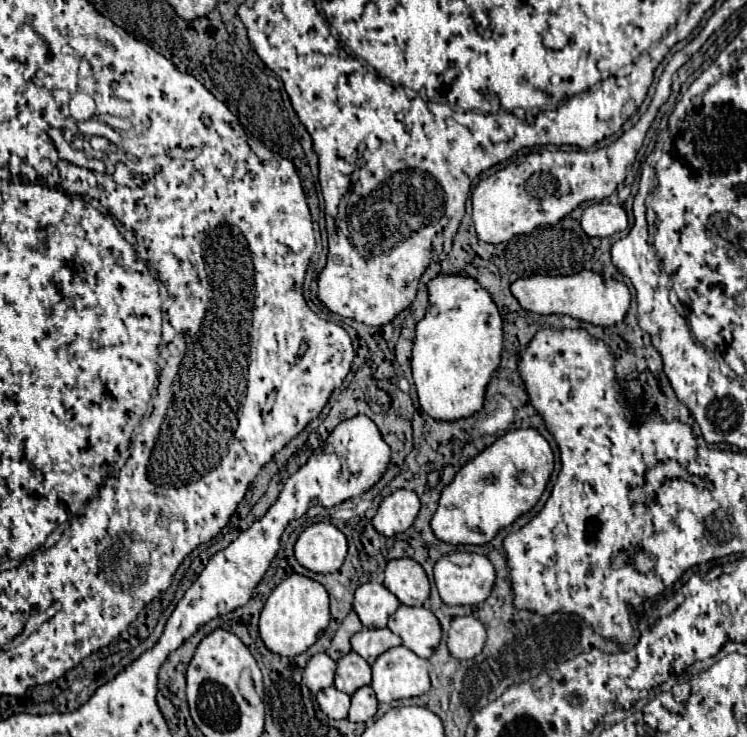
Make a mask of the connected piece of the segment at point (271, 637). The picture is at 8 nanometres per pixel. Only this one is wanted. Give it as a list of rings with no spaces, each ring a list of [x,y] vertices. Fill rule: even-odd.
[[[290,575],[268,597],[260,615],[260,637],[276,655],[300,655],[312,647],[330,623],[330,607],[326,589],[304,575]]]

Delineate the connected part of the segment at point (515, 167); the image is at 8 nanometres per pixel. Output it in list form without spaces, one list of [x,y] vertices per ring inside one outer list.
[[[678,51],[672,55],[666,65],[656,93],[650,101],[648,111],[640,117],[640,121],[622,133],[618,141],[608,147],[594,151],[534,151],[530,155],[522,155],[516,161],[508,163],[504,169],[494,175],[482,179],[478,187],[472,191],[472,209],[474,209],[474,229],[484,243],[504,243],[516,235],[530,233],[536,227],[554,225],[568,213],[572,213],[584,201],[602,201],[610,197],[616,187],[626,179],[638,149],[650,129],[656,111],[670,97],[672,75],[688,61],[688,57]]]

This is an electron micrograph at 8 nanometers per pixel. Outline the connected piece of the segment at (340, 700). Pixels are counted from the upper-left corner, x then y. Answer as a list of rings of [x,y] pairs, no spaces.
[[[328,687],[316,695],[316,701],[320,709],[330,717],[330,719],[346,719],[348,709],[350,709],[350,695],[338,691],[336,687]]]

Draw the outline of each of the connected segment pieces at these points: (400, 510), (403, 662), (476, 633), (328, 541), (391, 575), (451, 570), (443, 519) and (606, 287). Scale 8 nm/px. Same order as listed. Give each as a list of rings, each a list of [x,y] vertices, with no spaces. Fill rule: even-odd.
[[[398,489],[382,501],[372,523],[376,531],[380,531],[384,537],[394,537],[398,533],[404,533],[414,523],[418,511],[418,495],[410,489]]]
[[[398,645],[382,653],[372,665],[372,683],[380,703],[420,697],[430,689],[428,661]]]
[[[472,615],[456,617],[448,631],[448,649],[458,659],[472,659],[482,653],[486,627]]]
[[[316,523],[300,533],[294,553],[298,563],[306,569],[316,573],[334,573],[346,559],[348,541],[332,523]]]
[[[394,559],[384,571],[384,587],[394,593],[404,605],[422,607],[430,597],[430,581],[414,559]]]
[[[450,553],[440,557],[440,561],[434,567],[434,581],[438,587],[438,593],[446,605],[478,605],[484,603],[490,597],[490,591],[494,587],[496,571],[488,557],[478,553]]]
[[[512,429],[500,439],[496,439],[488,449],[484,449],[480,455],[476,455],[472,461],[468,461],[454,477],[454,481],[442,491],[438,509],[432,517],[432,531],[434,535],[450,545],[486,545],[490,543],[500,529],[510,527],[522,513],[528,513],[540,499],[540,495],[546,489],[546,483],[550,481],[550,475],[554,471],[554,453],[548,445],[548,441],[536,431],[536,429]],[[528,471],[534,479],[532,487],[522,487],[518,483],[518,473]]]
[[[580,271],[570,277],[548,277],[548,275],[534,275],[528,279],[518,279],[512,283],[512,295],[520,301],[520,305],[532,313],[540,315],[568,315],[578,321],[586,321],[598,327],[612,327],[618,325],[628,309],[630,309],[630,291],[622,281],[604,279],[594,271]]]

